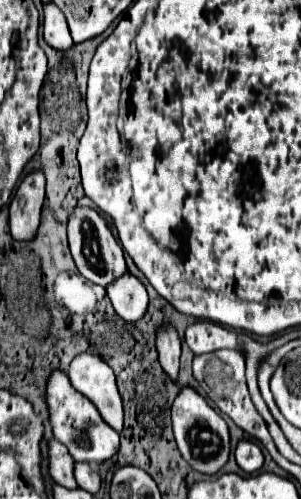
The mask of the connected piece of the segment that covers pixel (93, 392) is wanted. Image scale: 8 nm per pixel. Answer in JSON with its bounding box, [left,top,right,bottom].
[68,354,124,432]

